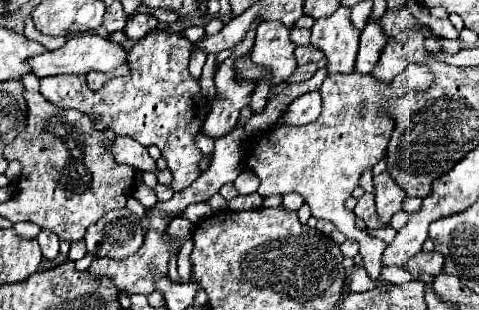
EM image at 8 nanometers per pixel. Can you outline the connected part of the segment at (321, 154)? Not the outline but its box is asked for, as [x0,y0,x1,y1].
[246,64,434,290]

